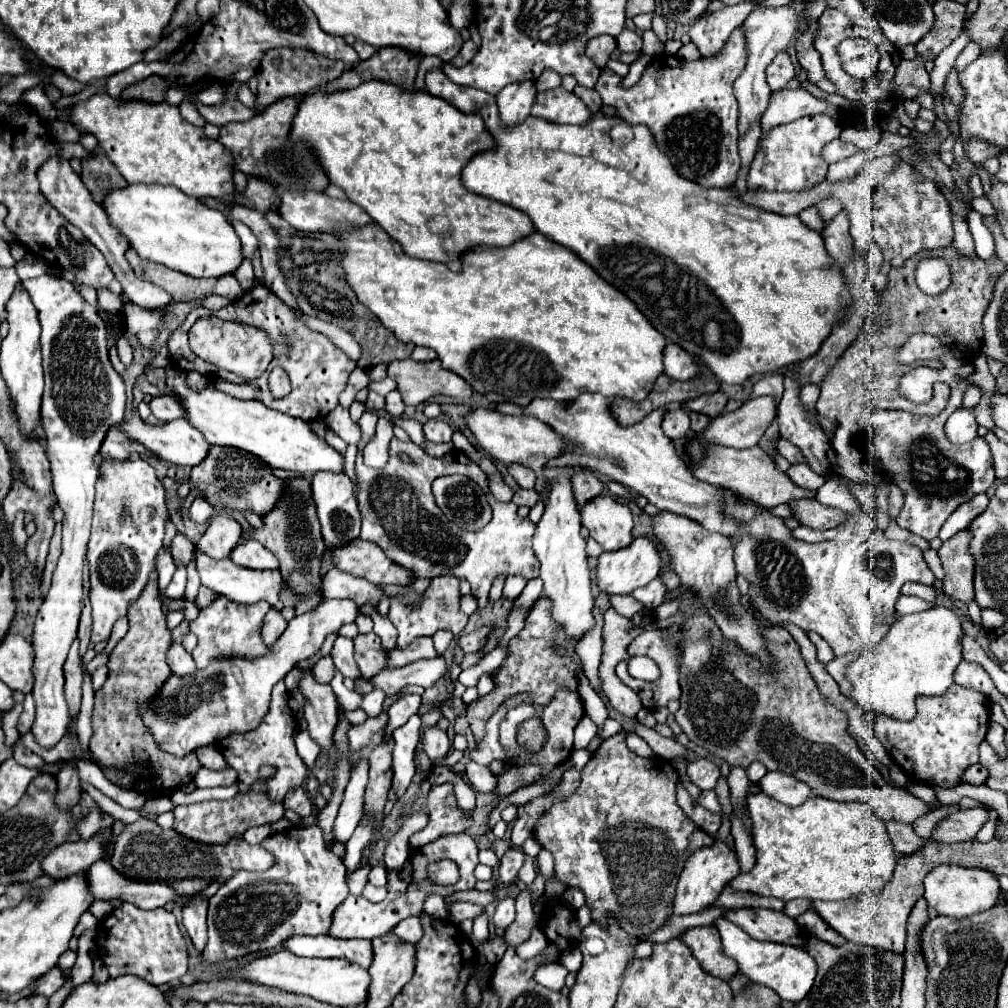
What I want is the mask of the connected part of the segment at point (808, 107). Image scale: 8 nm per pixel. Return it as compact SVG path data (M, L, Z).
M804 88L774 92L772 102L770 102L768 110L764 112L764 118L760 120L762 138L766 138L774 126L792 122L802 116L814 116L814 114L826 114L826 116L838 120L838 106L814 98Z

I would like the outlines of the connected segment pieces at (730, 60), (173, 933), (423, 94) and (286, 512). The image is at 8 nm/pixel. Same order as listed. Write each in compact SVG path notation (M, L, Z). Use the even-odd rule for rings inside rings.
M738 26L732 38L728 38L724 54L712 62L704 62L704 58L686 62L678 56L660 54L650 60L642 78L632 88L624 90L620 76L612 70L602 72L594 88L602 96L602 102L614 106L628 124L646 124L654 132L660 150L668 154L680 176L704 188L726 188L734 184L740 168L734 80L746 68L746 58L746 36L744 28Z
M124 902L112 914L100 920L96 942L98 942L98 956L106 964L112 978L122 974L134 974L154 986L160 986L182 978L188 970L186 938L182 936L176 924L176 916L166 908L142 910L134 904Z
M370 80L352 90L326 92L316 88L312 94L302 96L298 112L290 128L292 142L304 142L312 146L320 166L328 174L330 182L342 188L354 204L364 208L374 222L378 222L390 238L394 238L408 256L436 260L460 270L460 254L472 246L508 246L518 238L534 232L530 218L496 200L468 192L460 182L460 170L478 152L494 148L494 140L488 134L480 116L462 114L438 96L426 90L404 90L392 82Z
M308 478L288 480L286 498L282 498L280 506L276 506L276 510L272 510L272 514L264 516L262 520L264 528L250 530L246 538L258 540L280 560L280 572L288 586L296 590L296 594L308 592L308 602L300 602L300 606L296 606L296 614L314 610L320 604L320 590L316 590L316 586L320 586L320 556L324 554L324 540L320 534L320 522L316 518Z

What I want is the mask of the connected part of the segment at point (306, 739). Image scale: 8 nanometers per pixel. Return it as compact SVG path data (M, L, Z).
M300 720L298 732L296 732L296 748L298 748L298 754L300 754L302 762L304 762L306 768L312 772L320 748L316 748L316 742L312 742L312 738L310 738L306 726L304 726L304 720Z

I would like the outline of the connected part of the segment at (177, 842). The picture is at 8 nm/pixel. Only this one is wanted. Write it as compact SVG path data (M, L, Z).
M138 820L128 824L126 830L116 838L110 864L126 878L164 882L178 896L192 896L204 890L210 882L224 884L224 880L228 880L234 870L268 870L268 866L272 866L272 854L260 846L248 844L244 838L236 838L236 842L228 842L228 846L200 844L182 838L174 830L160 830L152 820Z

